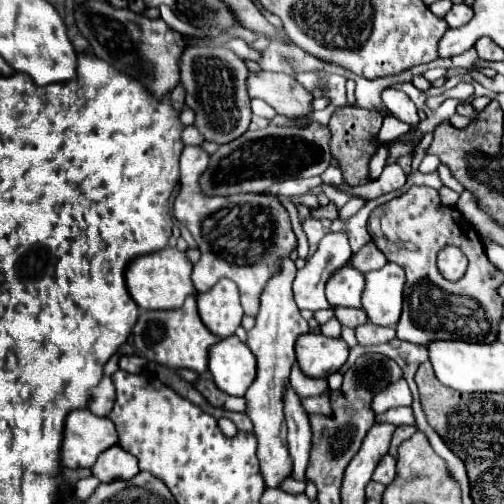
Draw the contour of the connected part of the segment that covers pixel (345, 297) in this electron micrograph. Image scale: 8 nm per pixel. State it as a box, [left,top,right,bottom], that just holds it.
[327,261,365,307]

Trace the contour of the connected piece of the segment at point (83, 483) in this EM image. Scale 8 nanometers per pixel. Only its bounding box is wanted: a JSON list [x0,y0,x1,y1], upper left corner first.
[75,475,99,499]

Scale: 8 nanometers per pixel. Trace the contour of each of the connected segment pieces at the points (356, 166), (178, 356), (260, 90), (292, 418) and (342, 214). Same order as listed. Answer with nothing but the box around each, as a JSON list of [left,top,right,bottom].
[[329,107,381,185],[133,295,219,375],[249,73,313,121],[285,389,311,481],[339,197,367,221]]

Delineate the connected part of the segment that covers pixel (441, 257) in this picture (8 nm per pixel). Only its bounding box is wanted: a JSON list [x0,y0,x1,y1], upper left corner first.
[437,247,467,281]

